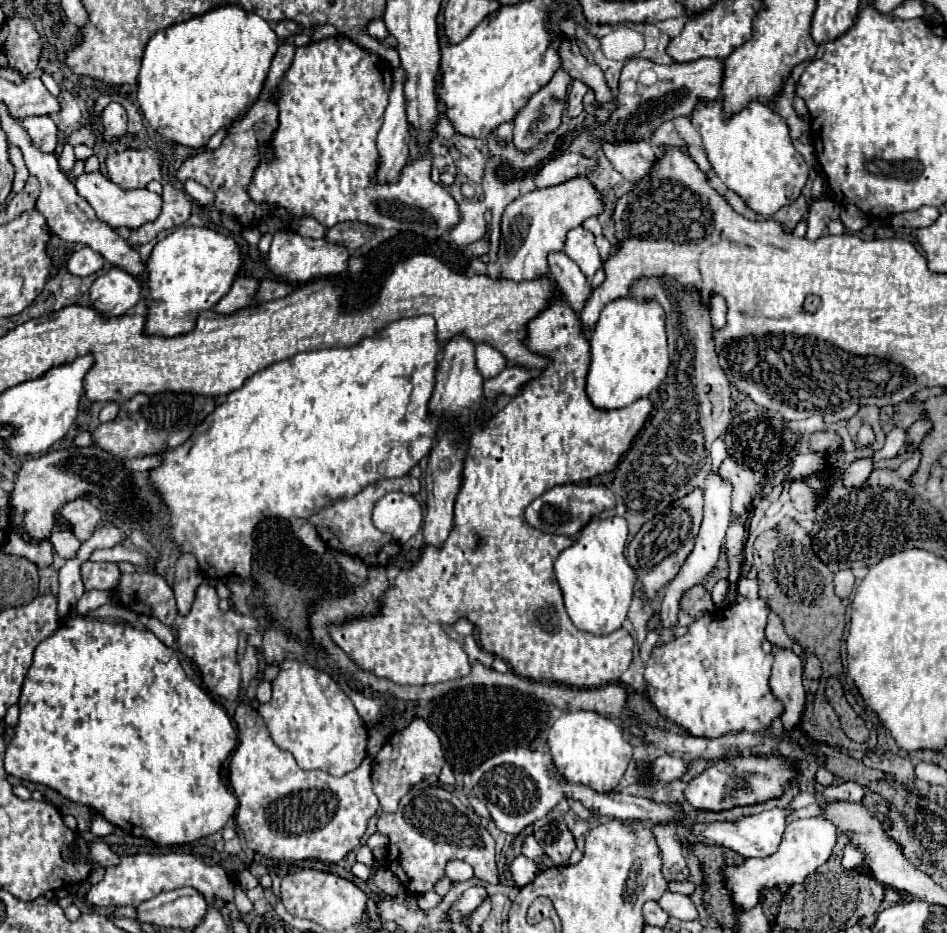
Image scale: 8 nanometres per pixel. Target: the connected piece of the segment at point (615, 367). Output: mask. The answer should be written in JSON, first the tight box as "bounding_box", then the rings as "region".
{"bounding_box":[586,297,670,409],"region":[[[620,297],[608,303],[590,335],[592,363],[586,391],[598,409],[622,409],[650,395],[666,377],[670,359],[666,349],[666,313],[656,299]]]}

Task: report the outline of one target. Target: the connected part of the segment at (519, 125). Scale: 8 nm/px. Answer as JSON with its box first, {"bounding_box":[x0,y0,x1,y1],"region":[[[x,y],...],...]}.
{"bounding_box":[514,69,570,151],"region":[[[558,69],[550,83],[534,93],[524,109],[520,109],[514,119],[514,147],[518,151],[528,151],[540,145],[560,127],[562,111],[566,109],[566,87],[570,81],[570,75],[564,69]]]}

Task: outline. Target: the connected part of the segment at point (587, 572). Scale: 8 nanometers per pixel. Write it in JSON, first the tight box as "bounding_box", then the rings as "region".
{"bounding_box":[554,517,636,635],"region":[[[624,517],[592,519],[580,529],[574,543],[558,555],[554,573],[564,593],[566,611],[578,629],[594,635],[608,635],[622,627],[636,583],[636,571],[624,557],[626,539],[628,523]]]}

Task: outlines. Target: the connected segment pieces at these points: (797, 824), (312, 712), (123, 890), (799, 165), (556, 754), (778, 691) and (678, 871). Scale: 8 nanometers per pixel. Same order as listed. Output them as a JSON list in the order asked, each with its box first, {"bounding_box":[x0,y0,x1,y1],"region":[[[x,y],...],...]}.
[{"bounding_box":[722,817,836,913],"region":[[[808,817],[788,823],[786,835],[782,837],[782,843],[776,853],[764,857],[764,859],[746,859],[742,865],[726,865],[722,867],[724,885],[730,891],[730,899],[734,907],[742,913],[754,909],[760,901],[762,889],[772,889],[776,885],[794,885],[802,883],[810,873],[814,873],[830,855],[832,847],[836,843],[836,825],[822,819],[822,817]]]},{"bounding_box":[258,659,366,777],"region":[[[284,659],[278,667],[280,671],[272,681],[272,699],[258,707],[272,741],[290,751],[306,771],[320,769],[340,777],[356,769],[366,757],[366,729],[350,697],[326,671],[314,669],[306,661],[286,663]]]},{"bounding_box":[86,853,234,907],"region":[[[166,853],[166,855],[126,855],[120,859],[118,865],[108,867],[104,879],[86,895],[86,901],[96,907],[122,907],[122,905],[140,905],[164,889],[178,889],[178,887],[194,887],[198,889],[208,905],[212,905],[212,897],[218,895],[226,903],[234,899],[234,885],[228,879],[226,871],[220,865],[206,865],[202,859],[194,855],[180,855],[180,853]]]},{"bounding_box":[692,101,810,215],"region":[[[722,101],[698,105],[692,113],[692,123],[702,135],[706,155],[722,183],[736,191],[750,209],[762,215],[774,215],[784,205],[796,201],[802,193],[810,167],[794,149],[786,121],[770,107],[752,101],[738,115],[724,121]]]},{"bounding_box":[548,711,632,793],"region":[[[594,711],[562,713],[548,733],[548,747],[556,769],[568,781],[588,785],[600,793],[608,793],[620,783],[632,759],[632,747],[622,727],[614,719],[602,717]]]},{"bounding_box":[770,649,806,729],"region":[[[778,649],[774,655],[772,675],[770,675],[772,695],[782,701],[784,713],[780,721],[786,729],[800,725],[806,691],[802,685],[802,661],[790,649]]]},{"bounding_box":[652,823,688,881],"region":[[[664,823],[656,825],[652,831],[664,857],[662,875],[666,877],[666,881],[684,881],[688,877],[688,865],[686,865],[684,845],[678,835],[678,825]]]}]

